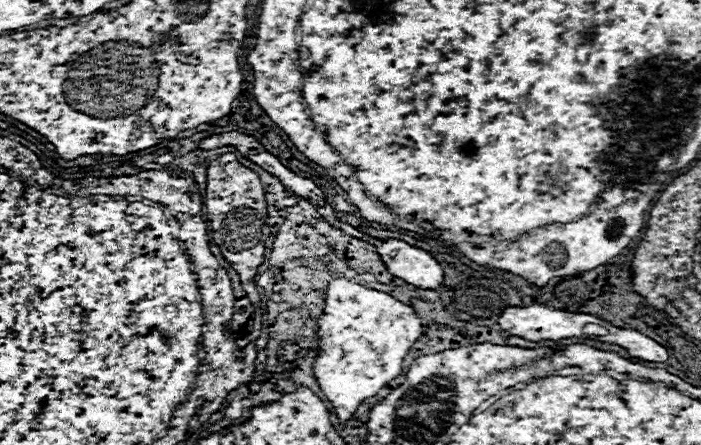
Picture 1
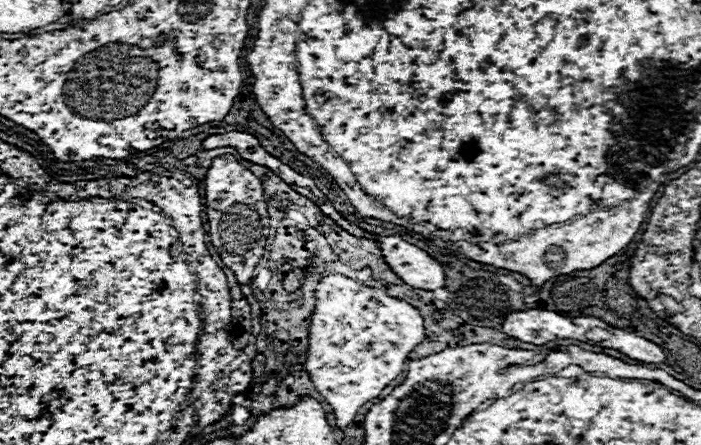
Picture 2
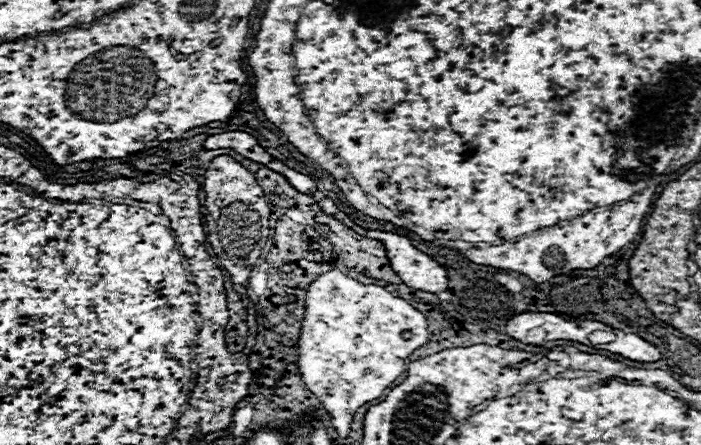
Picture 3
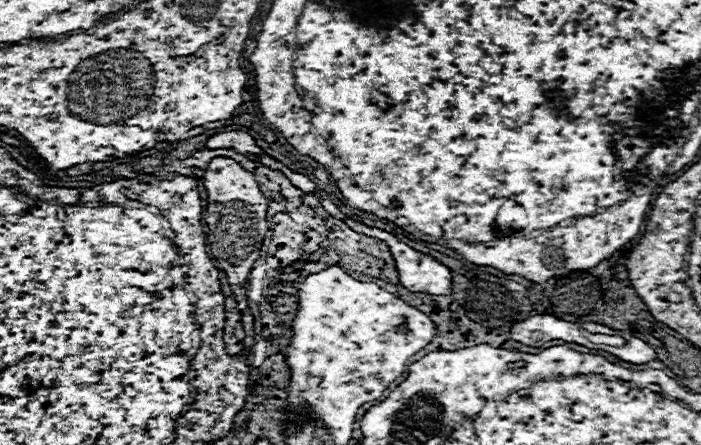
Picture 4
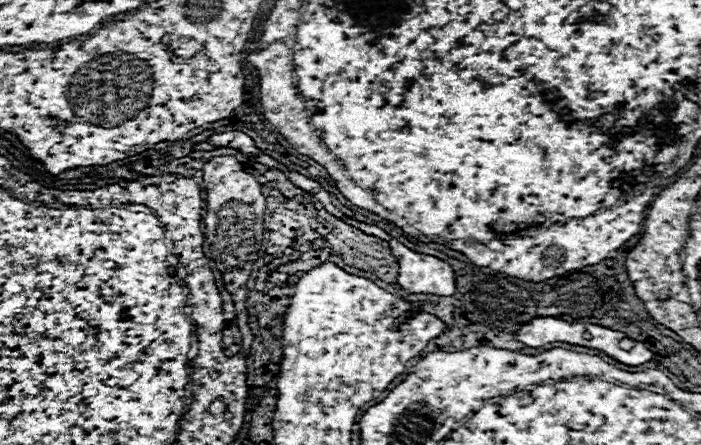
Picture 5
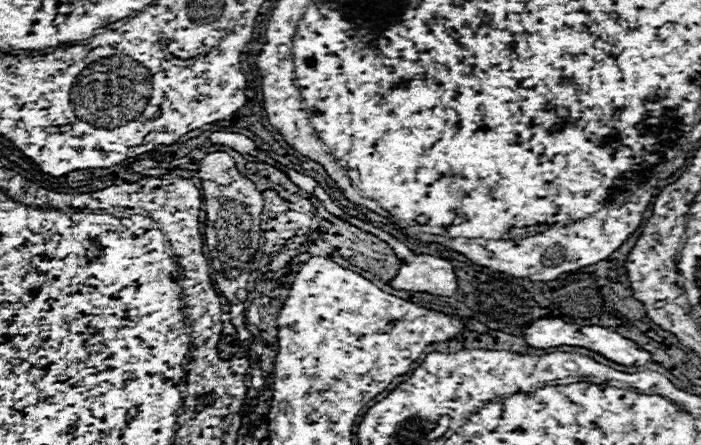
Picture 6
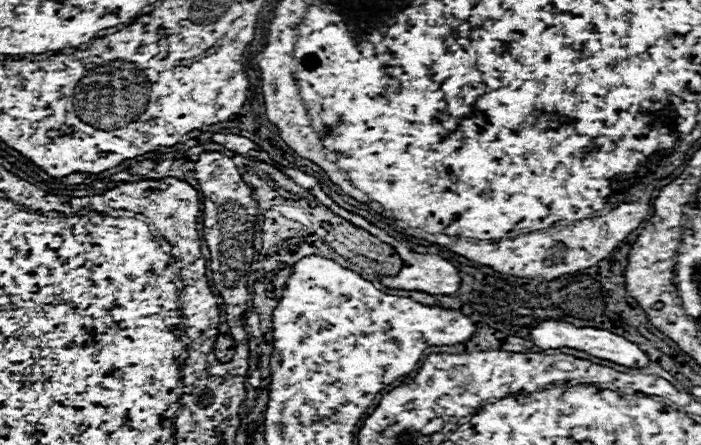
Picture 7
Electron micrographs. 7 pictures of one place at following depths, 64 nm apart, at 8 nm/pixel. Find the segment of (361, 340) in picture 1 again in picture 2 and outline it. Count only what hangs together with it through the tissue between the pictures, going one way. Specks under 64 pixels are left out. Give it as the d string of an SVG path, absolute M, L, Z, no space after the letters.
M342 274L322 278L314 296L316 310L310 322L306 370L316 390L332 406L336 426L346 428L362 404L376 398L404 372L404 360L426 338L424 318L408 302L388 296L384 290L362 286Z

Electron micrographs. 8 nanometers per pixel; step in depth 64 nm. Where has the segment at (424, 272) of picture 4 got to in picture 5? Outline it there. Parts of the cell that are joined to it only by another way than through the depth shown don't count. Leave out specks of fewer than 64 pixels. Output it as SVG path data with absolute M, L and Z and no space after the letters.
M412 250L398 252L396 258L400 266L396 284L406 292L436 296L452 296L456 292L454 270L450 264Z

